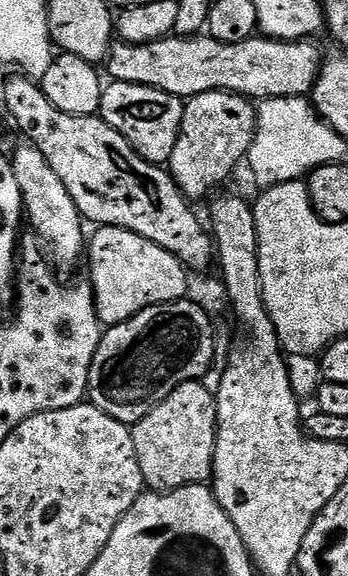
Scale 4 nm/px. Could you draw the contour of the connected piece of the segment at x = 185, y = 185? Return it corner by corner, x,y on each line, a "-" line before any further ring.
228,90
202,92
184,102
184,116
178,144
172,153
170,173
178,188
189,200
204,198
215,186
220,186
236,170
236,165
248,157
248,150
255,140
257,107
242,94
231,94

